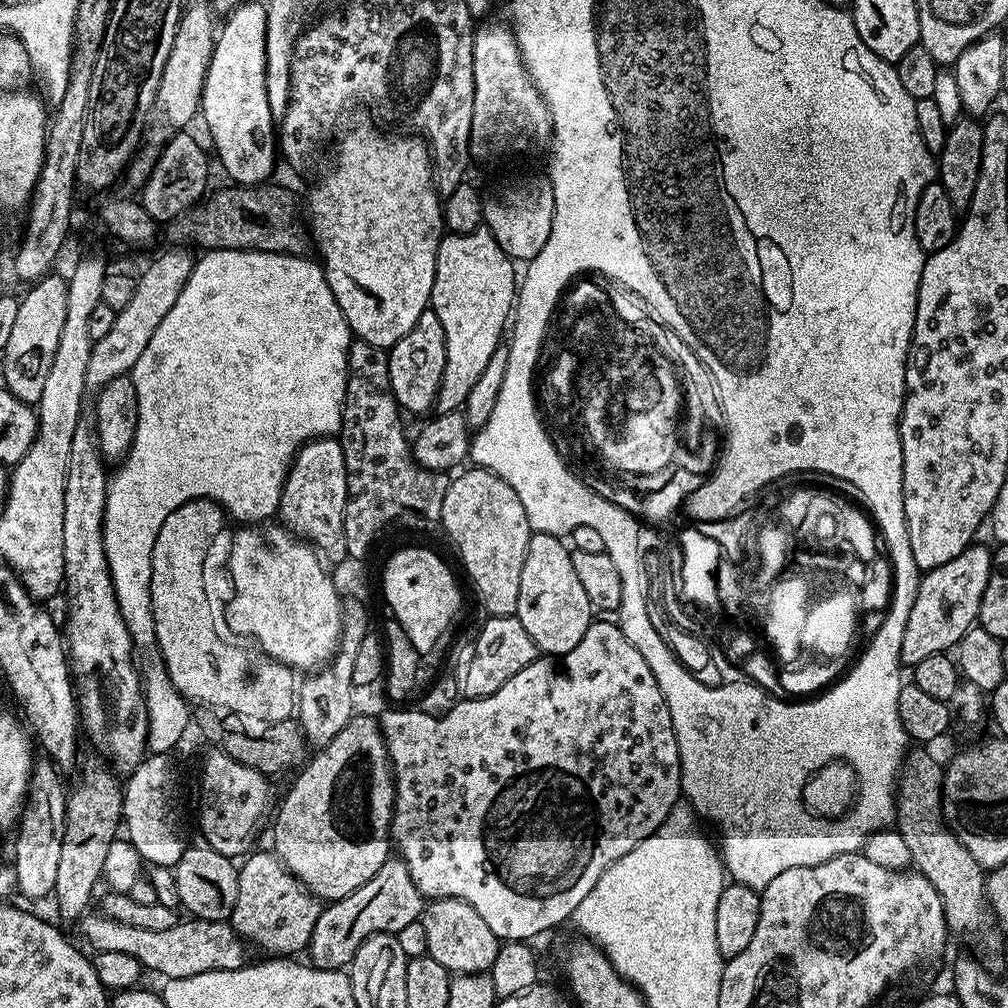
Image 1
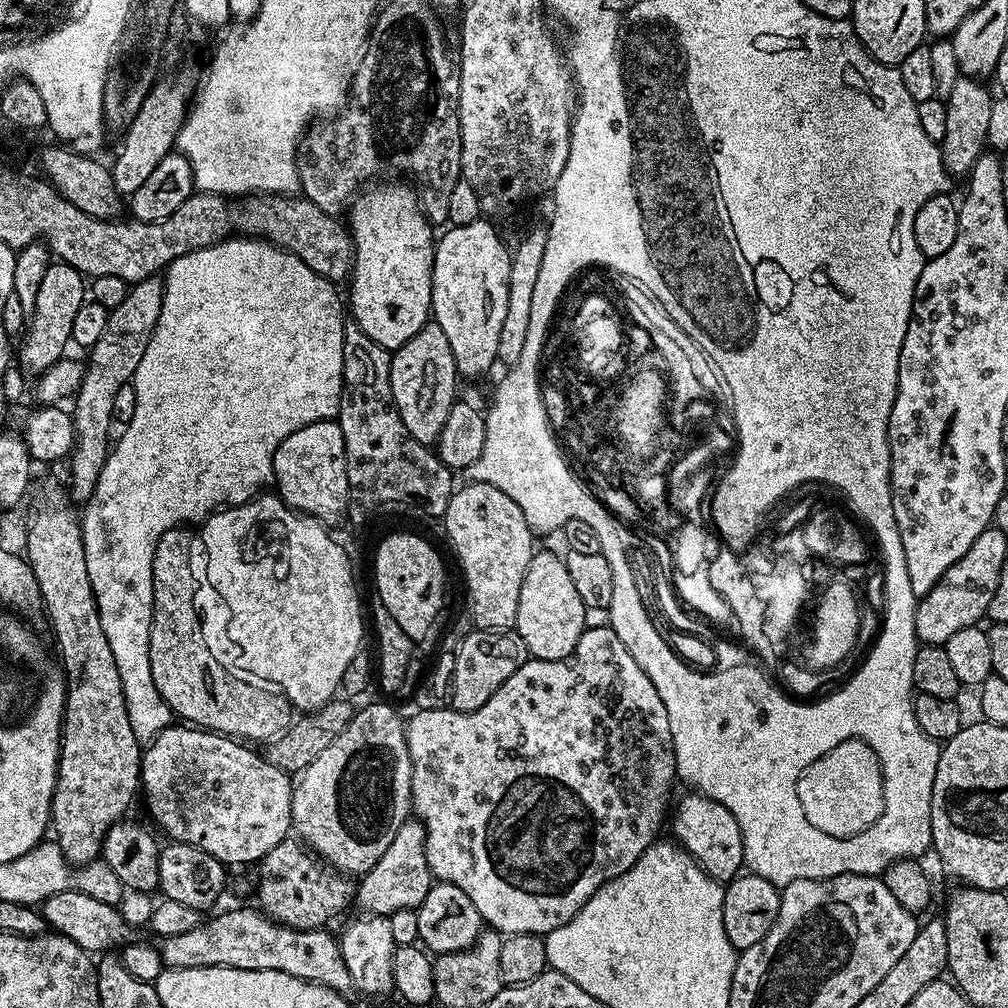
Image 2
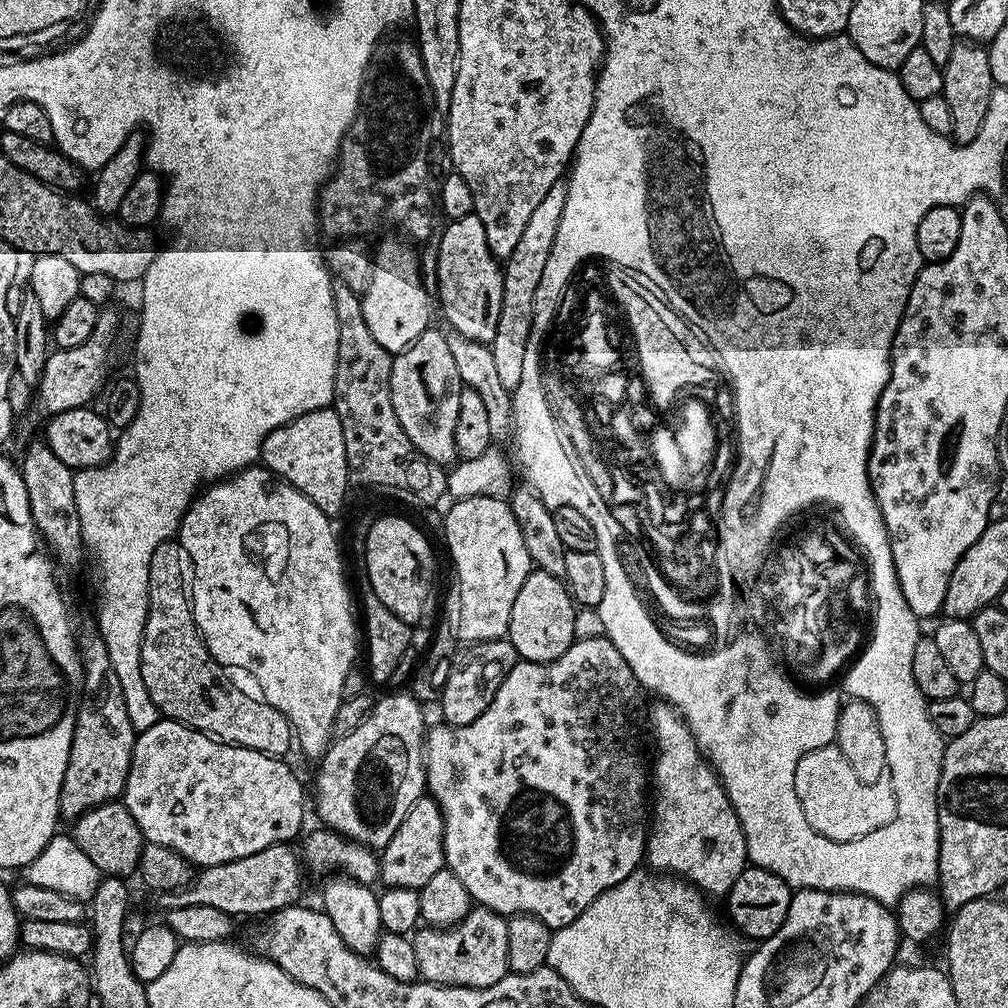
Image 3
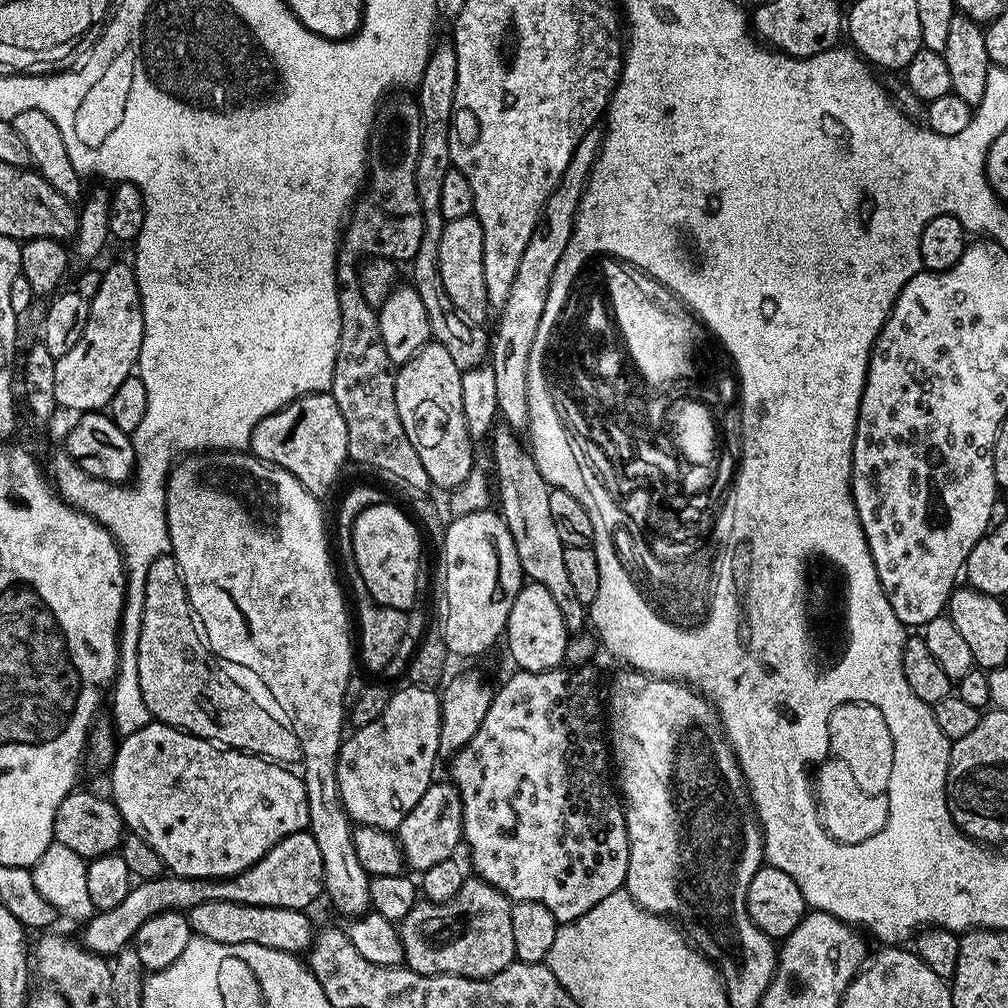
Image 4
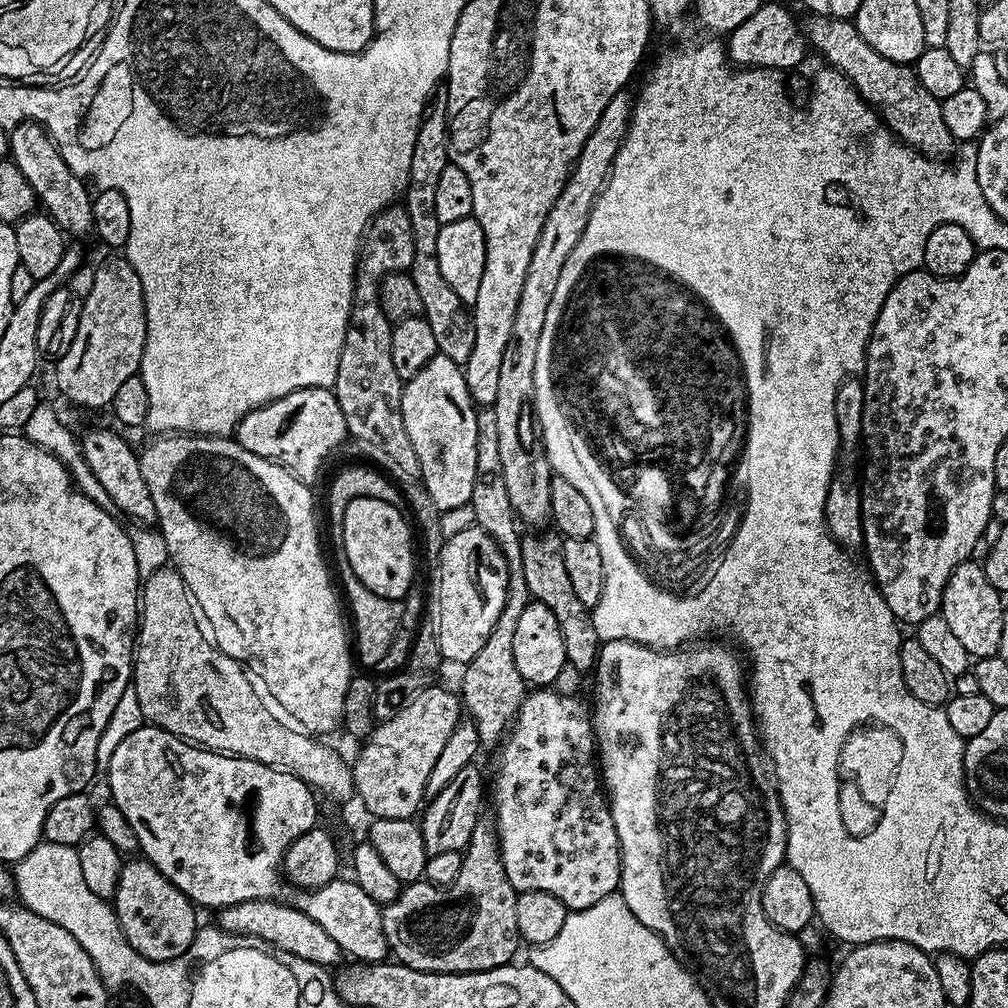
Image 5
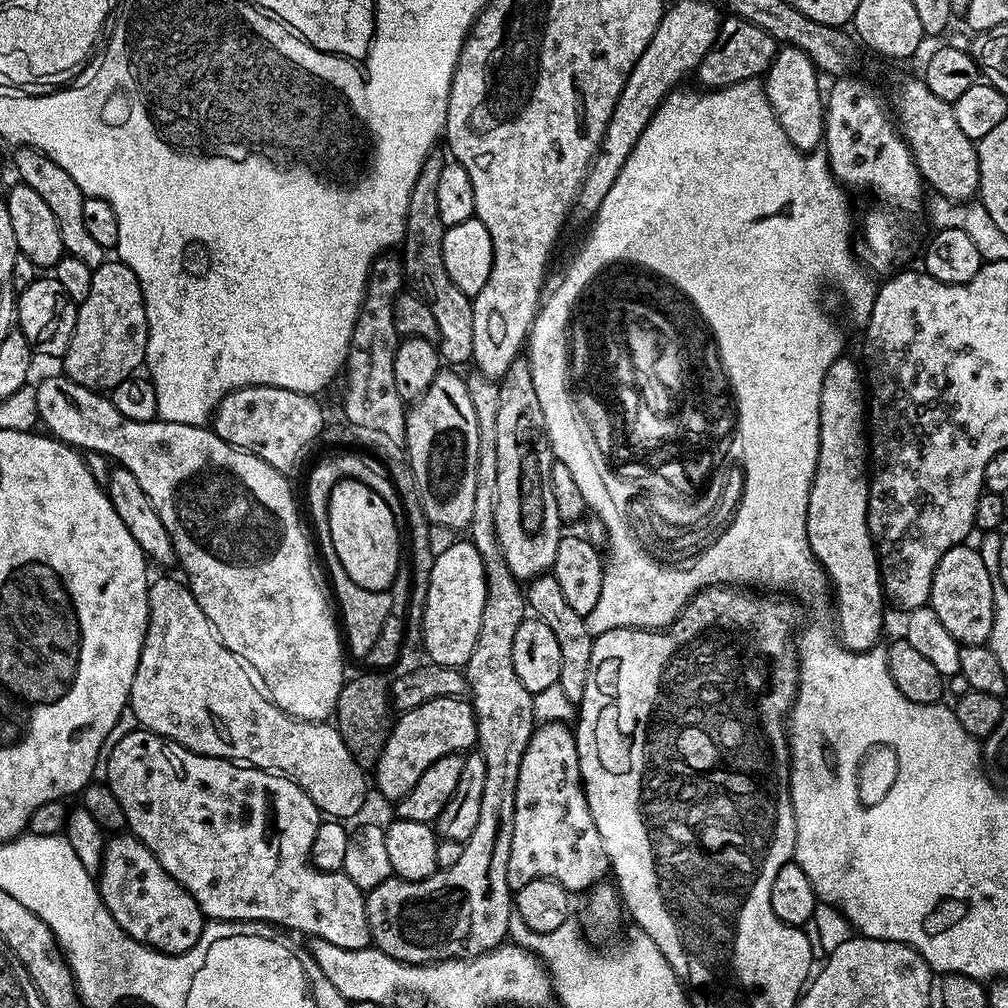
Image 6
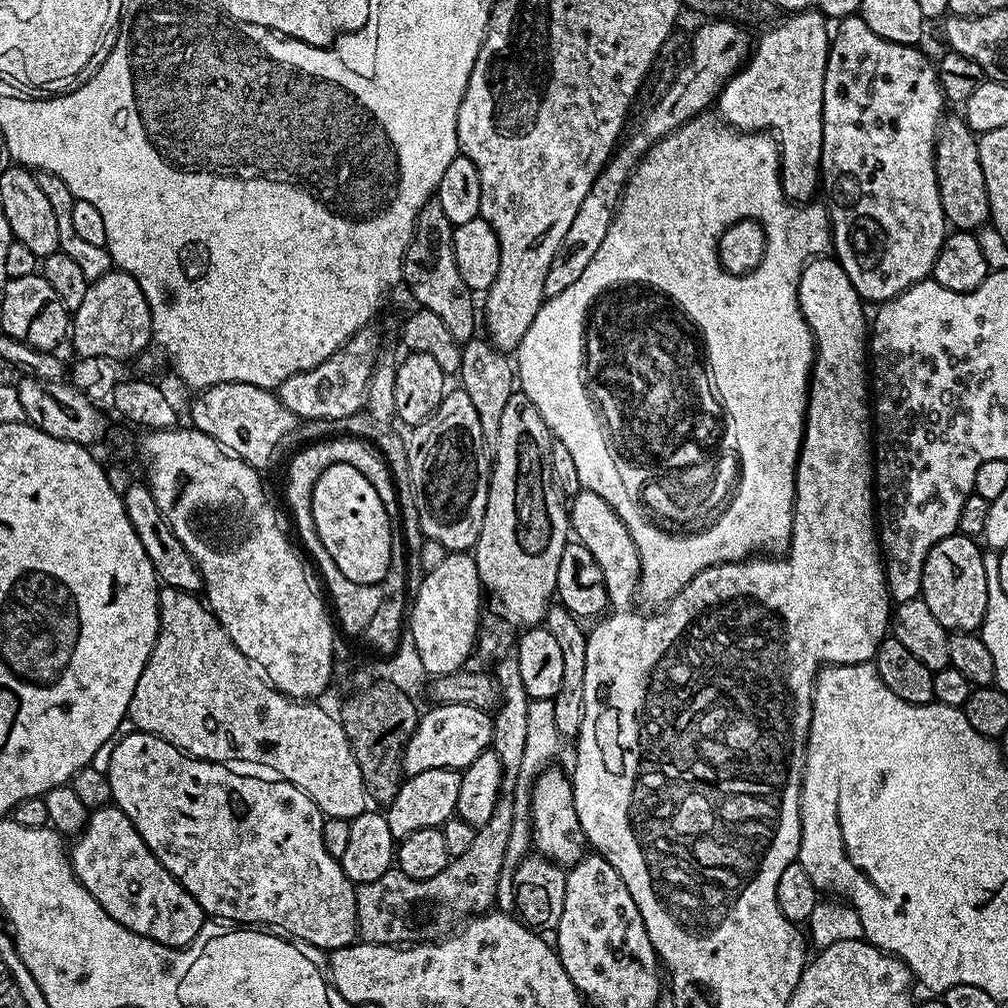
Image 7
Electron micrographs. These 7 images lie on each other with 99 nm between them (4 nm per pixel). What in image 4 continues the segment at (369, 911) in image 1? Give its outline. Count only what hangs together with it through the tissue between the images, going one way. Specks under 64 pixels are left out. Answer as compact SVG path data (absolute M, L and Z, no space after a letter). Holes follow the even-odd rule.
M434 782L428 787L426 794L418 798L418 806L414 806L414 810L410 810L406 818L402 818L398 839L407 867L413 868L413 873L422 874L430 870L430 866L438 866L438 862L446 862L457 855L456 847L461 847L464 838L463 809L460 791L455 784Z

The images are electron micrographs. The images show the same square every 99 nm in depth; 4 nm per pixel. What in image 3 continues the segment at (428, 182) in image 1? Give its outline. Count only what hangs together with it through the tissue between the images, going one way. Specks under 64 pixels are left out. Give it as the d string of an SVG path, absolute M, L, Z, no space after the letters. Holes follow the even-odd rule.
M407 239L384 240L375 245L372 257L372 273L366 290L360 296L362 314L366 317L366 326L370 326L370 334L378 338L378 346L382 346L393 354L401 352L418 334L430 327L428 320L434 312L434 304L428 301L429 289L425 288L420 277L420 257L417 249Z

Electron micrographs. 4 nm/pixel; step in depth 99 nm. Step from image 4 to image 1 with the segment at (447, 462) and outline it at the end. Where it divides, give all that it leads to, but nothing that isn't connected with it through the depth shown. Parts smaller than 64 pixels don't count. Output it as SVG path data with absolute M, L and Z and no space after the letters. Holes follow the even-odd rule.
M431 310L423 312L418 322L414 322L414 326L398 338L396 345L387 349L387 353L390 386L397 405L405 413L431 413L446 370L446 330L442 330L438 314Z

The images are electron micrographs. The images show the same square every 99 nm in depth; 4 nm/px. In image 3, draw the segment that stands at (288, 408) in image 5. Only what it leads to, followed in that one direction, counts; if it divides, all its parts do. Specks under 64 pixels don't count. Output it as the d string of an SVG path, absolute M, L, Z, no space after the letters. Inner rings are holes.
M335 407L310 410L289 424L278 426L278 430L271 432L262 442L260 460L268 471L306 494L306 498L310 498L310 502L314 502L322 514L336 518L343 510L344 499L350 489L350 473L346 438L342 438L342 422Z

